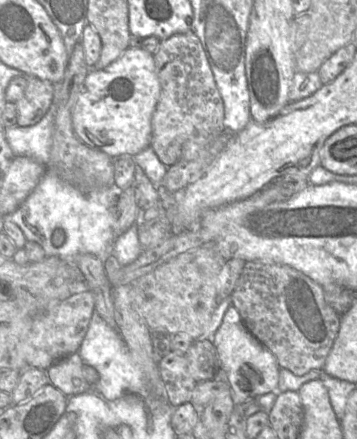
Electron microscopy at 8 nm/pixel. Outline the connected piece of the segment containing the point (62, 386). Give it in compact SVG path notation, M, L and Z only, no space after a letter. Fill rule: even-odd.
M78 352L59 359L47 369L49 383L67 397L86 392L91 384L84 377L83 365Z

